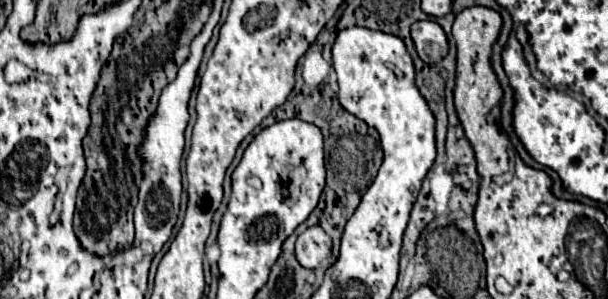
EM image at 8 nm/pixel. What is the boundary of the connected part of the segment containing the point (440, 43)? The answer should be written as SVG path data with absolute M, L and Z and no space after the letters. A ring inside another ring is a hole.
M416 21L410 29L416 51L424 63L440 63L448 53L448 41L442 27L434 21Z

